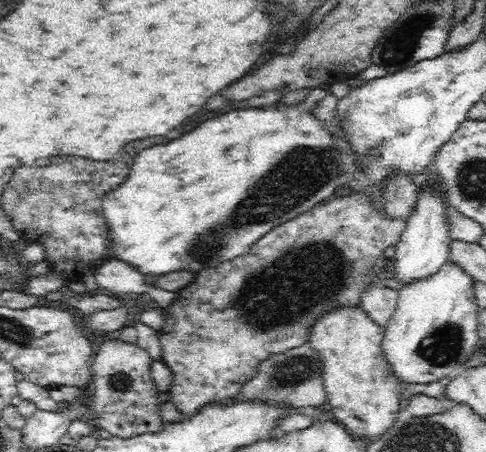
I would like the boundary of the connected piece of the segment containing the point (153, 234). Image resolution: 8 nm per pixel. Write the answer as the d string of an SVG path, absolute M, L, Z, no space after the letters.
M318 87L311 89L297 105L232 110L202 122L196 130L178 140L142 150L136 156L126 182L104 198L112 246L110 258L134 264L134 268L144 275L160 276L182 269L196 274L206 267L214 268L221 262L247 254L274 226L280 226L339 194L342 182L340 155L330 132L314 117L314 106L326 93Z

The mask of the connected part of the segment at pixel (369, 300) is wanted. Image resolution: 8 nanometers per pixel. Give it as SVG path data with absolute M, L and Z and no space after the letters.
M368 283L361 296L360 307L374 319L374 322L385 327L396 310L398 293L394 289Z

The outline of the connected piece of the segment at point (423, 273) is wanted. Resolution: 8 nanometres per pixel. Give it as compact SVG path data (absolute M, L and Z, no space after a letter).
M427 167L421 174L414 176L414 183L418 187L418 202L414 212L405 219L406 228L400 234L400 241L395 245L395 278L401 286L410 284L420 278L428 278L440 270L444 262L448 262L452 240L449 235L449 220L446 214L445 191L439 190L440 179L433 167Z

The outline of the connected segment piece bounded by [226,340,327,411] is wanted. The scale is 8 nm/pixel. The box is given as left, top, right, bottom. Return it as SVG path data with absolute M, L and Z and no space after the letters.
M308 340L280 354L271 354L257 368L258 372L242 386L242 390L229 402L244 402L244 400L263 400L266 404L289 406L295 410L320 410L318 406L327 406L327 398L323 386L323 358L314 350Z

